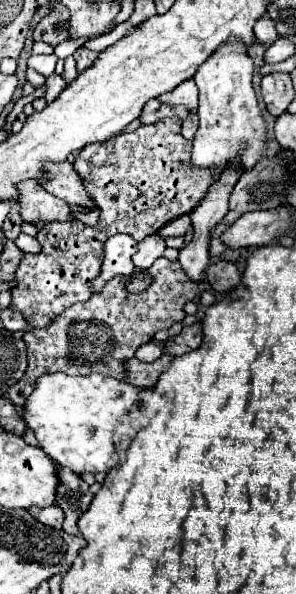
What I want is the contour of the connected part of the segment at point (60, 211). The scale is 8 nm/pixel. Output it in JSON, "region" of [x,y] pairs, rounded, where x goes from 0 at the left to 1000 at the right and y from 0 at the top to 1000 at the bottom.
{"region":[[[84,303],[57,310],[64,330],[57,340],[71,343],[71,367],[84,374],[118,377],[125,370],[145,374],[206,374],[240,370],[240,350],[206,333],[186,333],[179,327],[159,327],[145,313],[118,303]]]}

